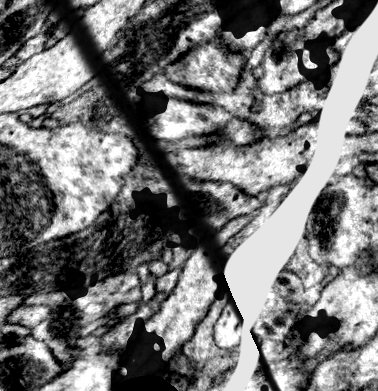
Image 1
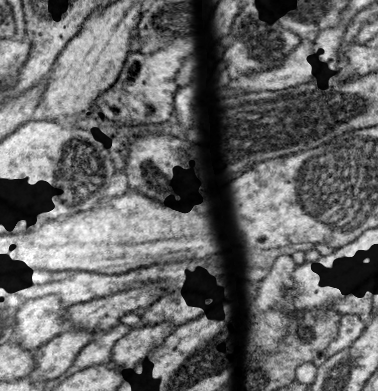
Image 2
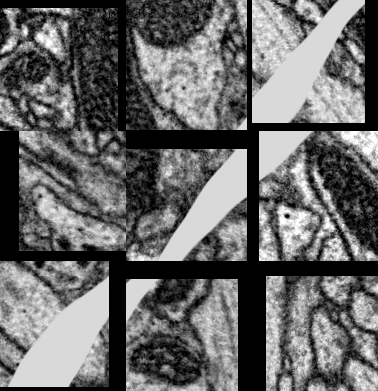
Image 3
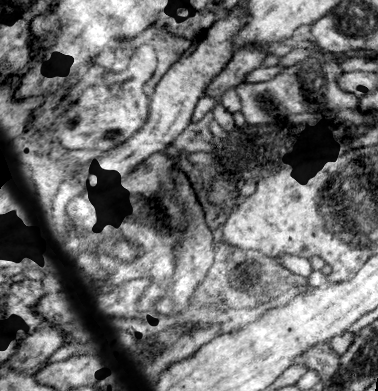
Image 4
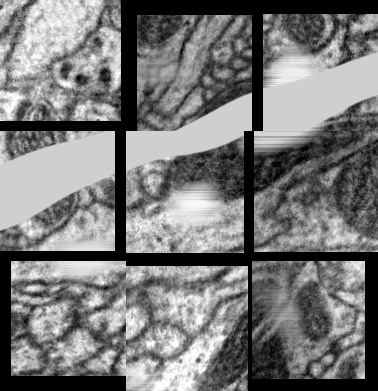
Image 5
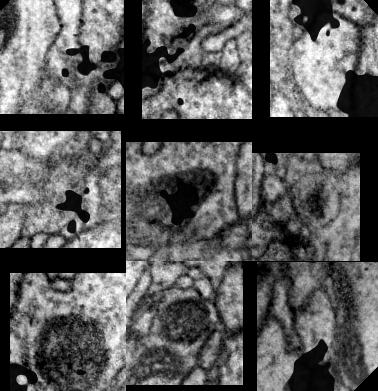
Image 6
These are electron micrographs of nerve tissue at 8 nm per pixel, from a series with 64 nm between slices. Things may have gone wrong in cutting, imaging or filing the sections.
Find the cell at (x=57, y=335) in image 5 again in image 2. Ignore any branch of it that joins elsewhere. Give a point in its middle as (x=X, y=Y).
(x=40, y=318)

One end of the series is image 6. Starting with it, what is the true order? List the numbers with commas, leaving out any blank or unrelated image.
6, 4, 1, 3, 2, 5

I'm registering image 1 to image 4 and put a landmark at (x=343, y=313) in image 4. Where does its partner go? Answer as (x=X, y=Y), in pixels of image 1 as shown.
(x=23, y=78)

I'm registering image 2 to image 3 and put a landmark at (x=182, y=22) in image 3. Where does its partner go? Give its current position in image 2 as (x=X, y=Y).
(x=326, y=200)

